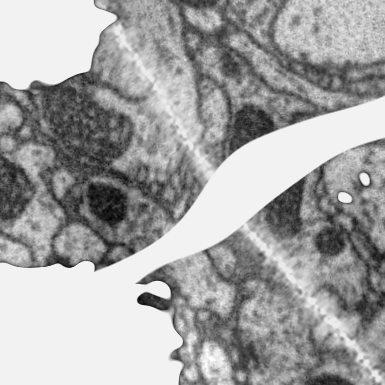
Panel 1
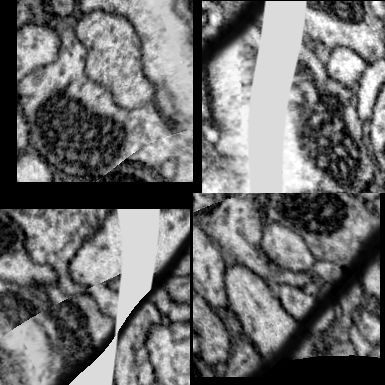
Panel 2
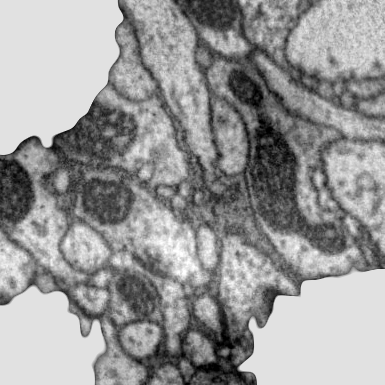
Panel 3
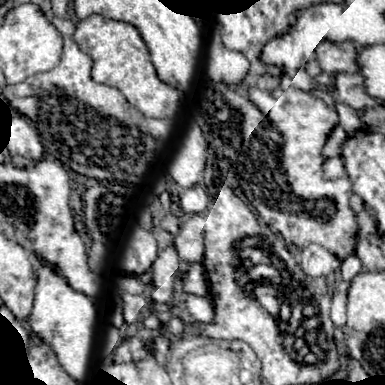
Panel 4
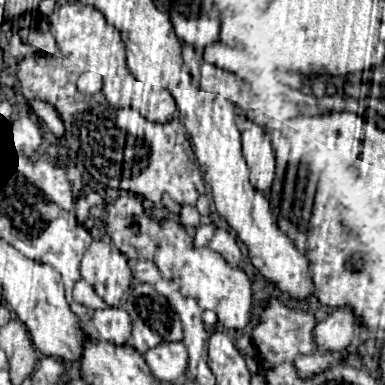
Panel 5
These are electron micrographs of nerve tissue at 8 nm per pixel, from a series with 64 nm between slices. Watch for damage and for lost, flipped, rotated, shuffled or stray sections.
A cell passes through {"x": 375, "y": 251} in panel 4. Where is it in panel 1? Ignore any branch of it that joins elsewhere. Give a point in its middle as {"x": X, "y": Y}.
{"x": 380, "y": 283}

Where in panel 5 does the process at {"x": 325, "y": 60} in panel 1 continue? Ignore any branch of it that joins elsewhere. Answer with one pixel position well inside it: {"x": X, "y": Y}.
{"x": 339, "y": 21}

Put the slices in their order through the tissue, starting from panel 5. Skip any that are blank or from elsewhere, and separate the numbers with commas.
5, 1, 3, 2, 4

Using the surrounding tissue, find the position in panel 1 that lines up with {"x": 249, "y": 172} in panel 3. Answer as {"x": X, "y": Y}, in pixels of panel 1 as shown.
{"x": 226, "y": 141}

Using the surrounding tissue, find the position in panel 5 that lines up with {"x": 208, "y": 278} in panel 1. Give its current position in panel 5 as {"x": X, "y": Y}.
{"x": 216, "y": 274}

